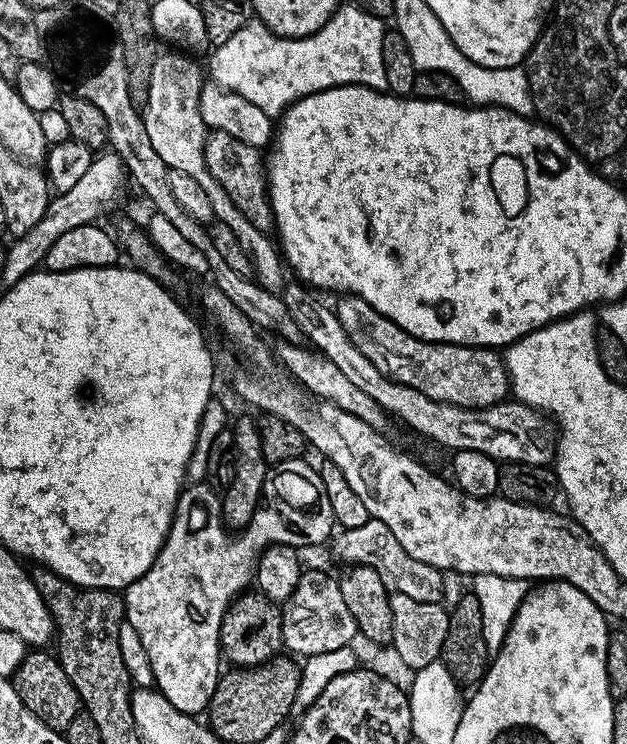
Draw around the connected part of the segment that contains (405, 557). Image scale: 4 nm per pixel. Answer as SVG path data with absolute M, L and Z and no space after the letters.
M370 518L366 526L346 528L339 534L340 537L337 535L331 541L337 558L345 560L345 565L348 566L376 569L384 577L384 585L387 586L389 593L401 592L406 594L406 598L414 598L414 602L430 602L431 604L441 603L445 599L443 597L445 573L434 566L426 566L426 562L418 562L418 558L410 558L410 554L406 554L406 550L398 546L394 534L390 534L390 530L382 526L382 522Z

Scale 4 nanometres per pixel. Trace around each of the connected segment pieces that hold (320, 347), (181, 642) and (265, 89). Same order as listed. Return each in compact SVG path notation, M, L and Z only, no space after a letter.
M300 282L285 283L282 289L286 310L297 323L301 337L320 355L334 362L334 366L342 370L342 375L353 386L358 386L368 397L374 398L381 412L401 420L418 435L456 452L478 450L497 462L537 466L547 465L553 459L554 444L551 439L544 440L545 417L537 409L519 402L501 402L488 408L462 408L426 398L426 394L414 390L412 386L389 380L382 370L378 370L378 366L374 366L374 362L370 362L370 358L366 358L366 354L362 354L362 350L358 350L358 346L350 342L350 338L346 338L346 330L342 330L342 322L338 322L335 311L329 305L327 308L319 304L315 295L315 291Z
M304 458L287 460L269 471L254 518L247 528L236 535L230 534L224 523L217 489L207 482L189 483L180 493L168 537L164 539L158 558L154 558L150 570L146 570L142 578L123 589L126 623L134 626L138 638L142 638L142 646L150 658L150 670L154 670L155 687L167 698L170 706L182 710L187 716L203 713L212 701L216 683L222 675L222 618L229 604L253 583L256 562L261 551L270 544L320 544L333 535L330 498L326 498L319 471L313 465L311 468L306 461Z
M341 3L337 10L314 34L295 40L289 36L274 34L265 24L253 18L242 30L238 30L226 42L215 45L211 49L212 57L206 60L206 72L215 83L226 90L240 94L246 102L258 106L267 116L279 117L288 105L322 90L330 90L347 84L365 84L368 88L387 89L386 70L382 62L382 38L386 31L385 21L376 16L366 14L355 3Z

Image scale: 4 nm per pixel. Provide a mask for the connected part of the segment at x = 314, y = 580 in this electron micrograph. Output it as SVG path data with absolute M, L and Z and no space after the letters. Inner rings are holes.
M301 571L294 594L283 605L280 613L284 648L300 658L326 654L330 650L347 648L356 635L356 623L342 599L339 579L324 572ZM292 651L292 652L291 652ZM300 655L300 656L299 656Z

